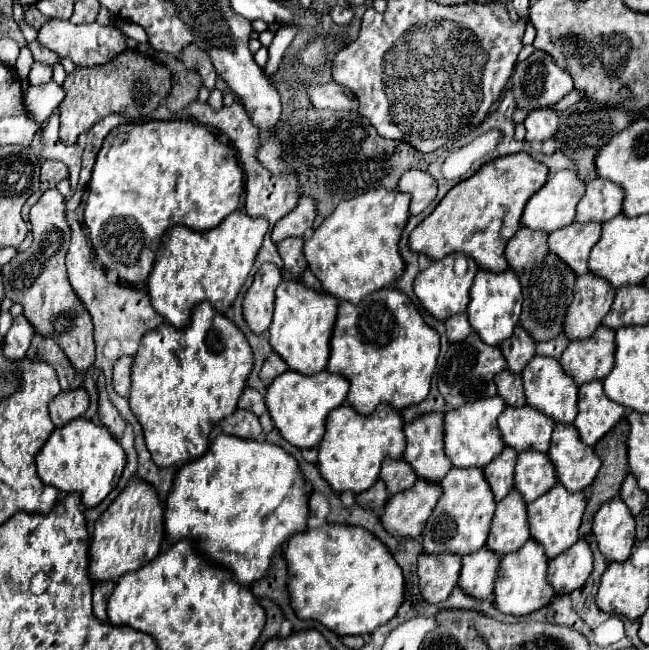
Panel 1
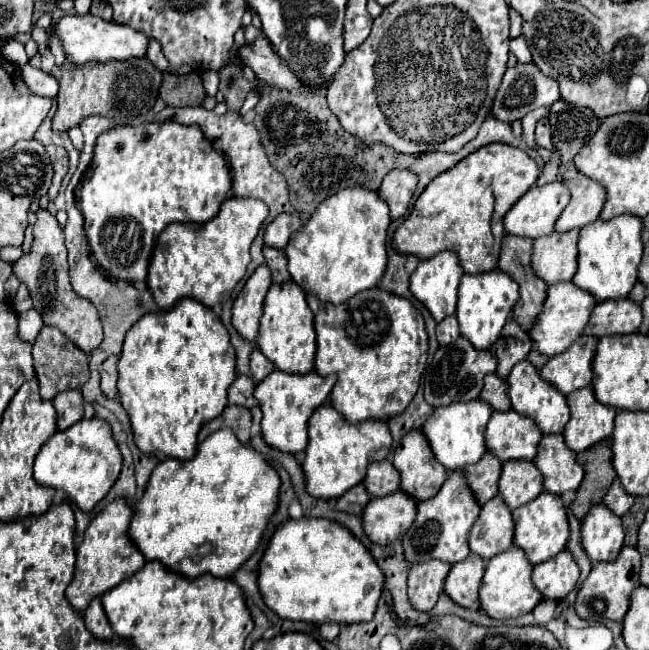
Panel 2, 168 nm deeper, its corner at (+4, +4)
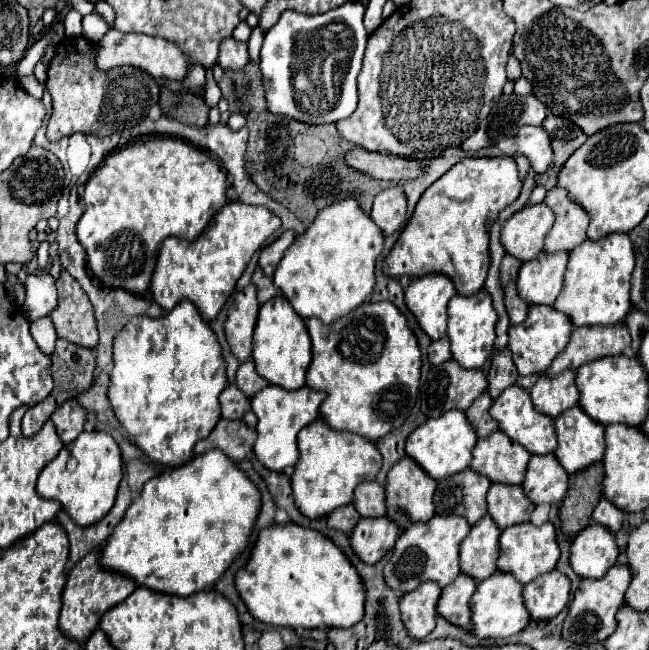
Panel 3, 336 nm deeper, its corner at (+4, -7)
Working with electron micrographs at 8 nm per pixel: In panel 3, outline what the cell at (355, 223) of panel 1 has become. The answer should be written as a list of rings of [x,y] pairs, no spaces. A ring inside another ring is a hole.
[[[357,200],[333,202],[285,250],[273,274],[273,284],[301,318],[319,318],[323,324],[331,324],[369,300],[375,286],[375,260],[383,250],[383,240],[383,232],[359,208]]]

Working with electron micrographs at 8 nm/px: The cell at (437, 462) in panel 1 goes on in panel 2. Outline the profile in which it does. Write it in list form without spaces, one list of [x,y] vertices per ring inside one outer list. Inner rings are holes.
[[[413,429],[413,433],[401,439],[401,445],[395,449],[393,465],[401,473],[401,491],[417,501],[433,497],[447,479],[447,469],[433,457],[421,429]]]

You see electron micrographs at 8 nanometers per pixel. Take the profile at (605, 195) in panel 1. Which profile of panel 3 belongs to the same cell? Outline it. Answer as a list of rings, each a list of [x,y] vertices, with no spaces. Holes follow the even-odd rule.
[[[549,190],[545,204],[555,212],[555,224],[545,238],[543,252],[569,252],[587,240],[585,230],[589,224],[589,214],[571,202],[565,190]]]

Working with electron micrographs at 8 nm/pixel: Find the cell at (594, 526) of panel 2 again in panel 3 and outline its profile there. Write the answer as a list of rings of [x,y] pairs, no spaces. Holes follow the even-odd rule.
[[[597,524],[583,528],[571,542],[569,564],[581,578],[603,578],[617,560],[615,536]]]

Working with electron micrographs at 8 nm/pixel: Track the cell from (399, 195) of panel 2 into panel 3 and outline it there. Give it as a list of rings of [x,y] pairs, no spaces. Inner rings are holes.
[[[401,184],[385,188],[373,202],[371,220],[381,228],[385,236],[391,236],[395,230],[399,230],[405,222],[405,192]]]

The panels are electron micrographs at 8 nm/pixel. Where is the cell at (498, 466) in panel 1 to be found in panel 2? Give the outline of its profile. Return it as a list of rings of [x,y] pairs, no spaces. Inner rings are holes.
[[[487,451],[479,463],[465,467],[467,483],[481,505],[497,495],[497,481],[501,477],[501,465],[503,463],[497,461],[497,457],[493,457],[493,453]]]

